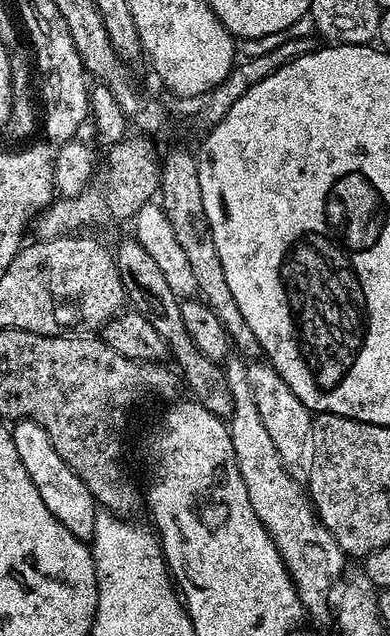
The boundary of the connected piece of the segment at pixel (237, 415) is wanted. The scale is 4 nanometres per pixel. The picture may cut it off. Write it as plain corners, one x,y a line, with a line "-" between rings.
229,363
225,364
224,374
232,404
228,416
230,440
236,453
240,477
244,477
244,485
248,485
252,509
256,509
256,517
260,517
268,529
284,565
290,570
290,580
298,590
303,608
318,619
331,618
330,595
335,584
343,578
342,570
346,567
348,556
334,534
322,524
315,508
314,511
310,508
311,500
303,484
292,478
288,469
284,469
280,453
272,437
268,437
264,421
260,421
260,409
256,409
252,385
246,372
247,364

